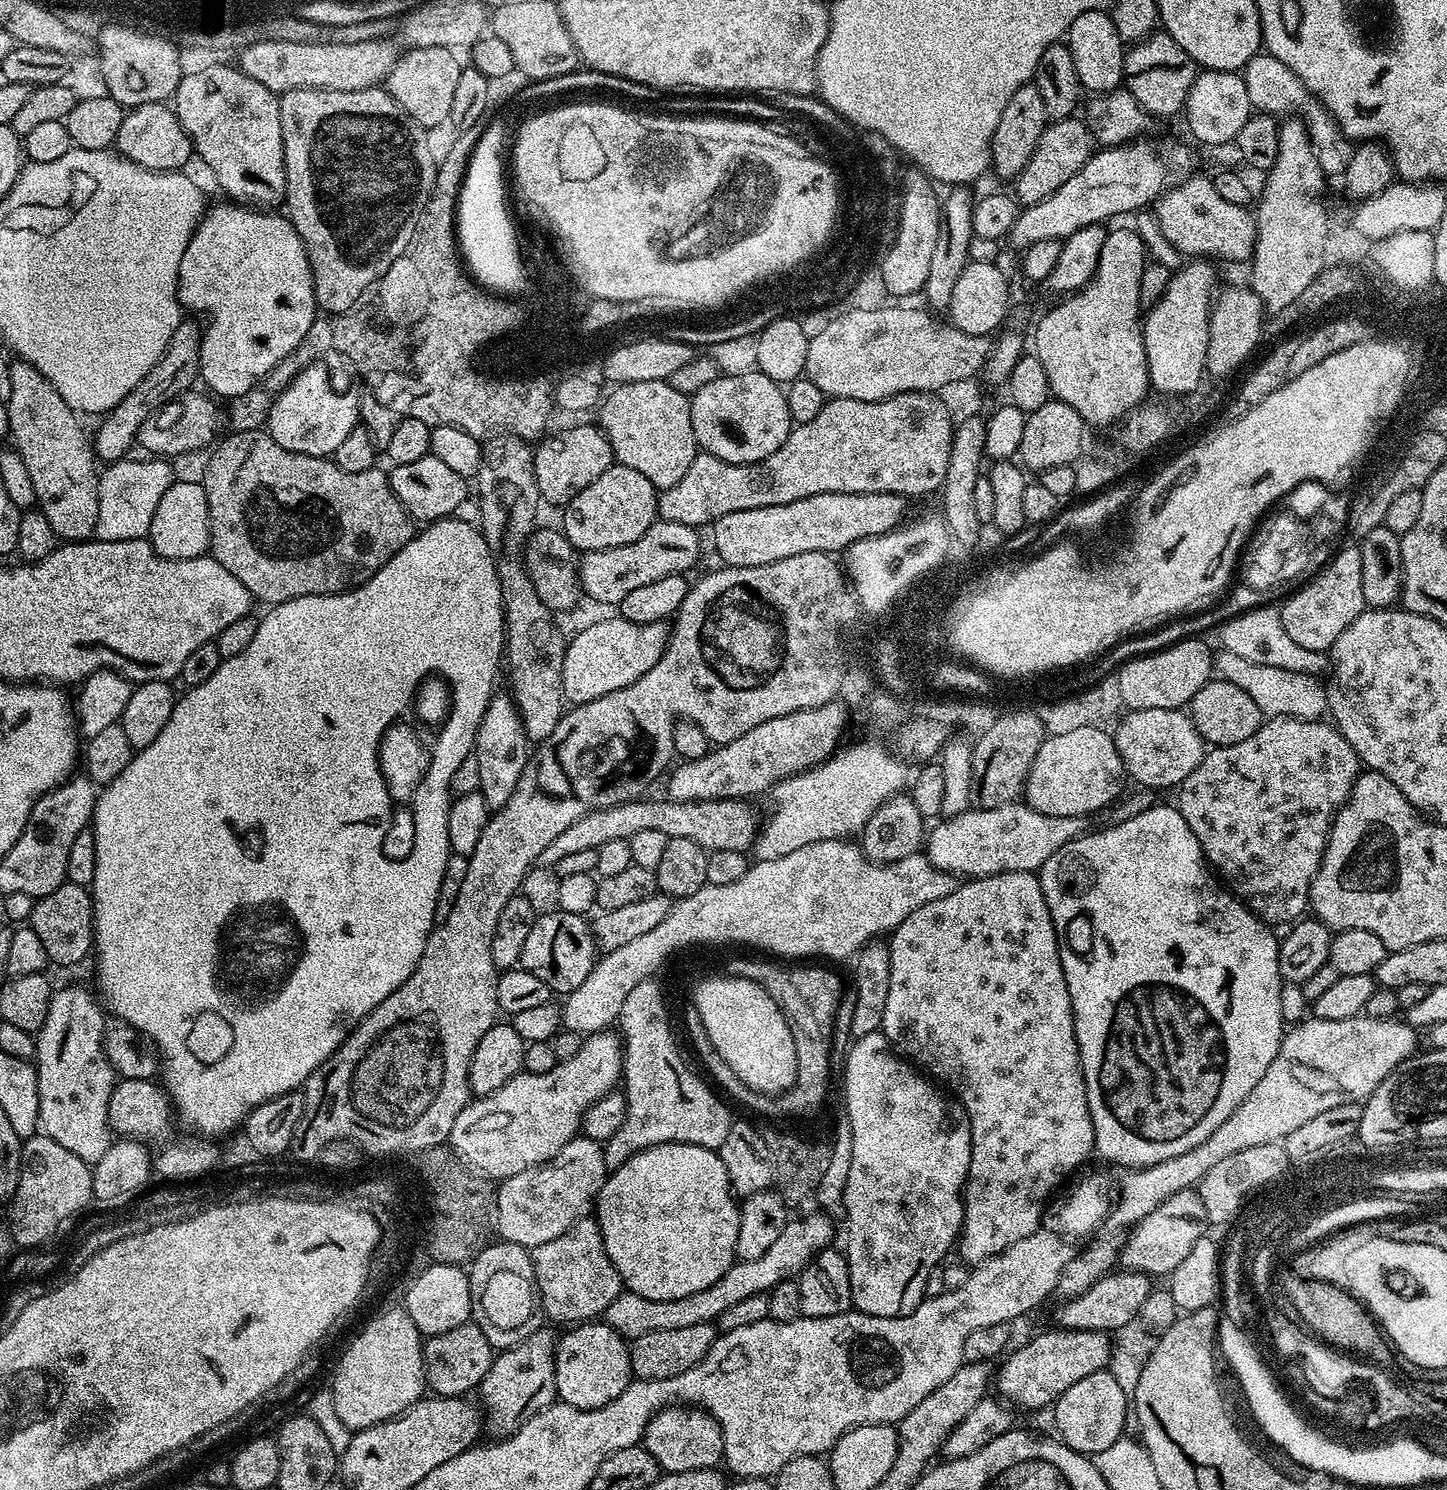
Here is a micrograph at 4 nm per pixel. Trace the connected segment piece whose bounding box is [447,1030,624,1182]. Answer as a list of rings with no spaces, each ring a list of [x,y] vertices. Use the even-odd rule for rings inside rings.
[[[605,1030],[585,1035],[582,1050],[578,1050],[574,1058],[559,1061],[554,1070],[550,1070],[550,1074],[530,1074],[521,1070],[498,1090],[488,1096],[473,1099],[464,1107],[462,1114],[454,1118],[454,1126],[447,1143],[469,1169],[492,1182],[509,1180],[526,1170],[539,1168],[541,1164],[556,1157],[562,1146],[566,1146],[566,1142],[577,1136],[584,1123],[586,1110],[594,1106],[598,1098],[617,1087],[614,1083],[616,1060],[624,1060],[624,1045],[615,1031]]]

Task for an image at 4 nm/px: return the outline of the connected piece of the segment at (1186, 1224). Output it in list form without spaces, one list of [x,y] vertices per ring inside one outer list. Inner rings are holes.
[[[1187,1188],[1166,1198],[1162,1206],[1150,1210],[1150,1214],[1146,1214],[1146,1218],[1139,1220],[1127,1233],[1128,1240],[1126,1236],[1120,1250],[1119,1267],[1130,1272],[1143,1272],[1149,1278],[1167,1277],[1185,1260],[1186,1254],[1190,1254],[1194,1242],[1205,1235],[1206,1228],[1202,1222],[1207,1218],[1206,1206],[1202,1206],[1196,1188]]]

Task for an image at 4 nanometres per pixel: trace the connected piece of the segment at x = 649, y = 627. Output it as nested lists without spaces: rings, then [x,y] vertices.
[[[613,614],[609,620],[596,620],[588,624],[576,637],[567,641],[562,662],[562,690],[565,701],[575,706],[594,702],[614,690],[630,686],[650,666],[662,658],[668,645],[670,628],[667,623],[639,624],[630,622],[619,614]]]

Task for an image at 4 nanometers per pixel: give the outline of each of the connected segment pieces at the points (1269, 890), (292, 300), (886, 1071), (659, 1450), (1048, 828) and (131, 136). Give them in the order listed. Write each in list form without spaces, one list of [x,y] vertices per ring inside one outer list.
[[[1278,716],[1265,719],[1260,728],[1254,730],[1254,734],[1250,734],[1250,738],[1245,738],[1243,742],[1234,742],[1231,746],[1209,747],[1202,762],[1198,762],[1196,769],[1190,773],[1190,778],[1183,780],[1175,789],[1174,806],[1180,811],[1180,816],[1186,818],[1186,826],[1194,830],[1194,838],[1198,838],[1198,846],[1202,846],[1205,860],[1219,873],[1232,895],[1237,896],[1250,911],[1255,912],[1269,925],[1292,924],[1309,911],[1310,886],[1318,874],[1318,866],[1324,857],[1324,847],[1328,841],[1328,831],[1332,829],[1332,820],[1336,816],[1336,811],[1348,801],[1348,795],[1352,793],[1354,782],[1361,771],[1362,765],[1358,754],[1354,754],[1354,746],[1346,742],[1346,738],[1335,724],[1325,722],[1323,719],[1301,720],[1298,717]]]
[[[235,202],[223,203],[213,208],[211,205],[205,211],[186,246],[186,254],[182,254],[180,274],[184,278],[196,276],[192,280],[192,292],[197,302],[204,304],[204,312],[208,315],[208,325],[203,325],[200,337],[199,379],[202,384],[204,380],[203,387],[209,393],[231,398],[257,387],[266,374],[286,358],[286,354],[303,342],[306,330],[310,330],[316,320],[318,305],[308,251],[287,215]]]
[[[883,1031],[866,1034],[865,1036],[855,1037],[851,1041],[852,1049],[848,1052],[848,1061],[844,1064],[844,1104],[848,1107],[846,1117],[848,1124],[852,1128],[853,1134],[853,1158],[850,1161],[850,1174],[846,1181],[844,1194],[843,1215],[848,1215],[848,1248],[846,1247],[846,1255],[848,1258],[848,1269],[850,1270],[850,1290],[852,1291],[852,1307],[857,1312],[865,1312],[866,1314],[874,1314],[875,1316],[905,1316],[910,1314],[917,1308],[923,1300],[926,1299],[924,1291],[926,1290],[926,1278],[929,1277],[930,1271],[934,1271],[941,1263],[940,1259],[947,1254],[948,1251],[953,1251],[954,1245],[959,1241],[960,1228],[964,1225],[964,1186],[968,1182],[968,1171],[970,1170],[970,1158],[972,1157],[972,1123],[966,1114],[966,1110],[960,1105],[960,1101],[955,1096],[949,1094],[943,1087],[937,1086],[927,1075],[921,1074],[907,1059],[901,1058],[894,1051],[888,1039],[884,1037]]]
[[[673,1406],[656,1412],[646,1426],[642,1446],[654,1454],[664,1472],[716,1468],[724,1458],[722,1430],[715,1418],[699,1406]]]
[[[1024,802],[993,808],[972,806],[968,811],[940,822],[933,832],[931,829],[927,833],[926,855],[935,868],[951,872],[957,878],[993,876],[999,872],[1039,873],[1050,854],[1062,850],[1066,842],[1076,840],[1086,832],[1085,817],[1042,814]]]
[[[164,102],[127,109],[116,135],[114,148],[130,162],[155,172],[174,172],[183,169],[183,164],[194,156],[192,139],[182,126],[182,122],[178,122],[175,111]]]

